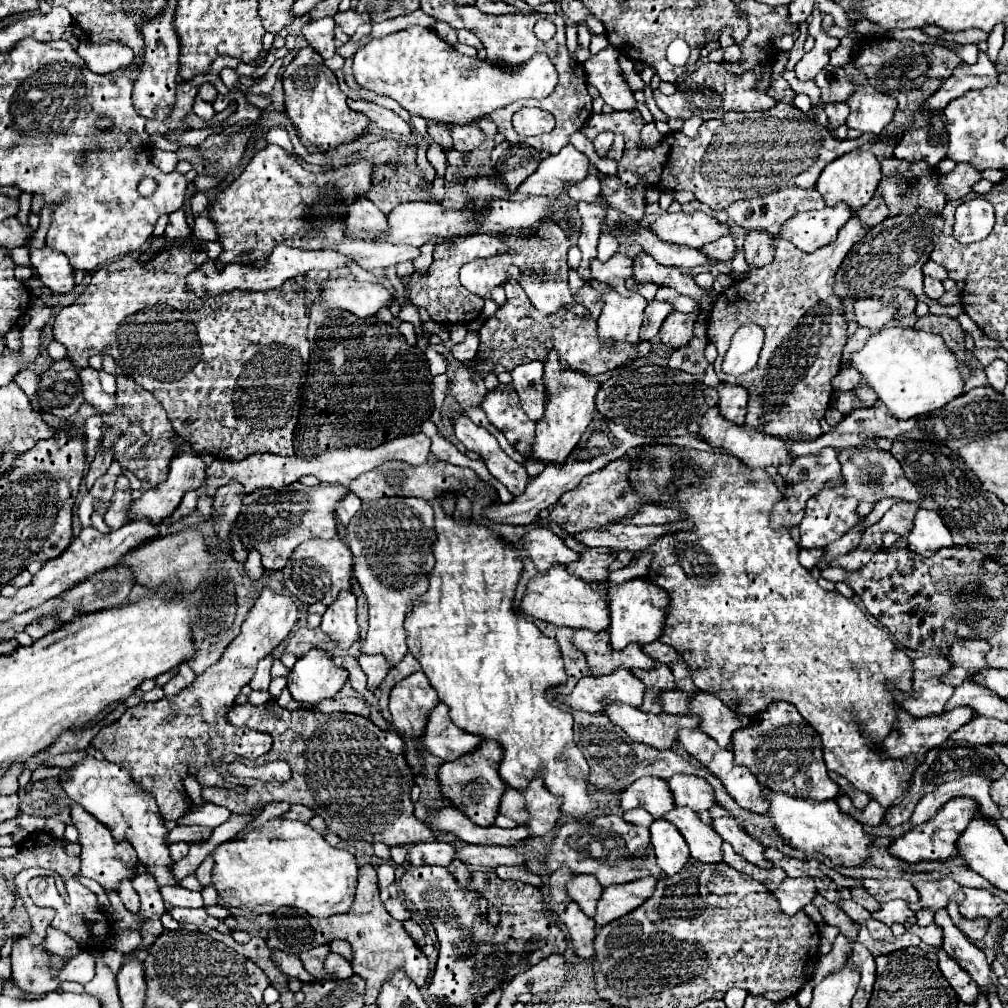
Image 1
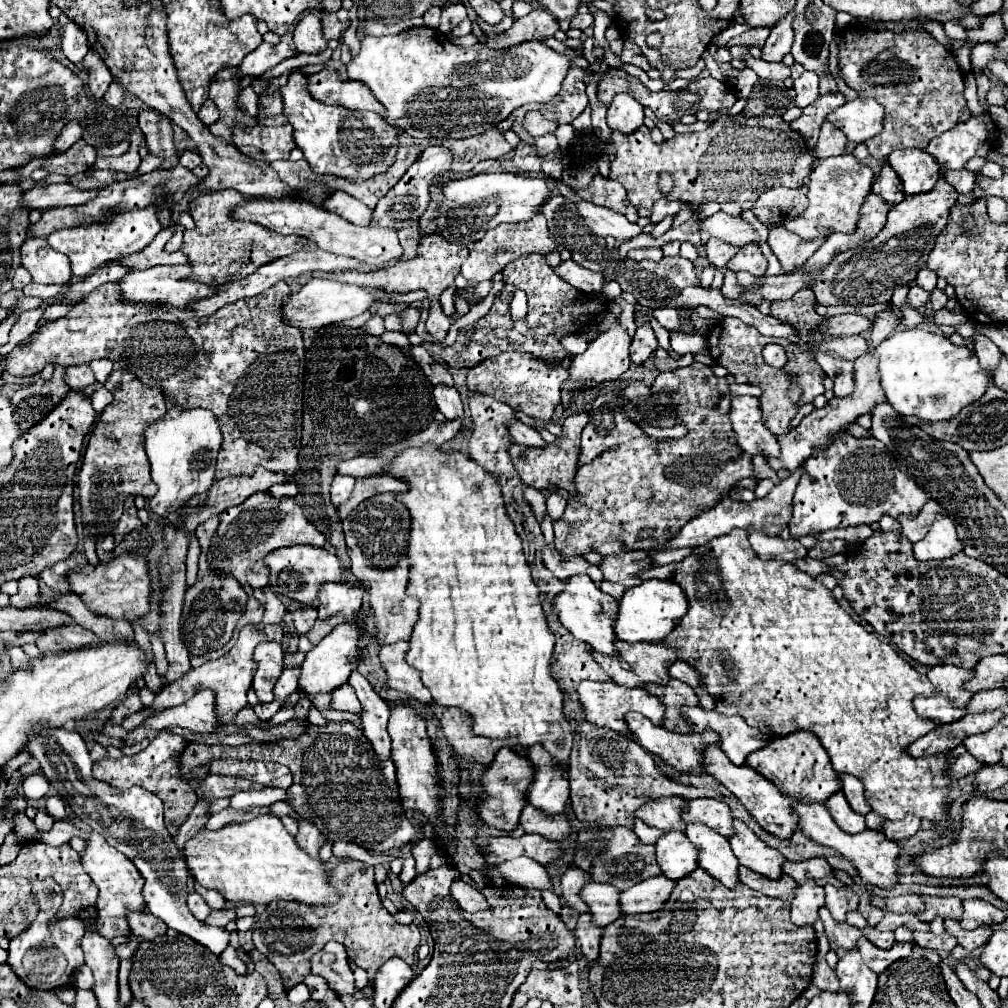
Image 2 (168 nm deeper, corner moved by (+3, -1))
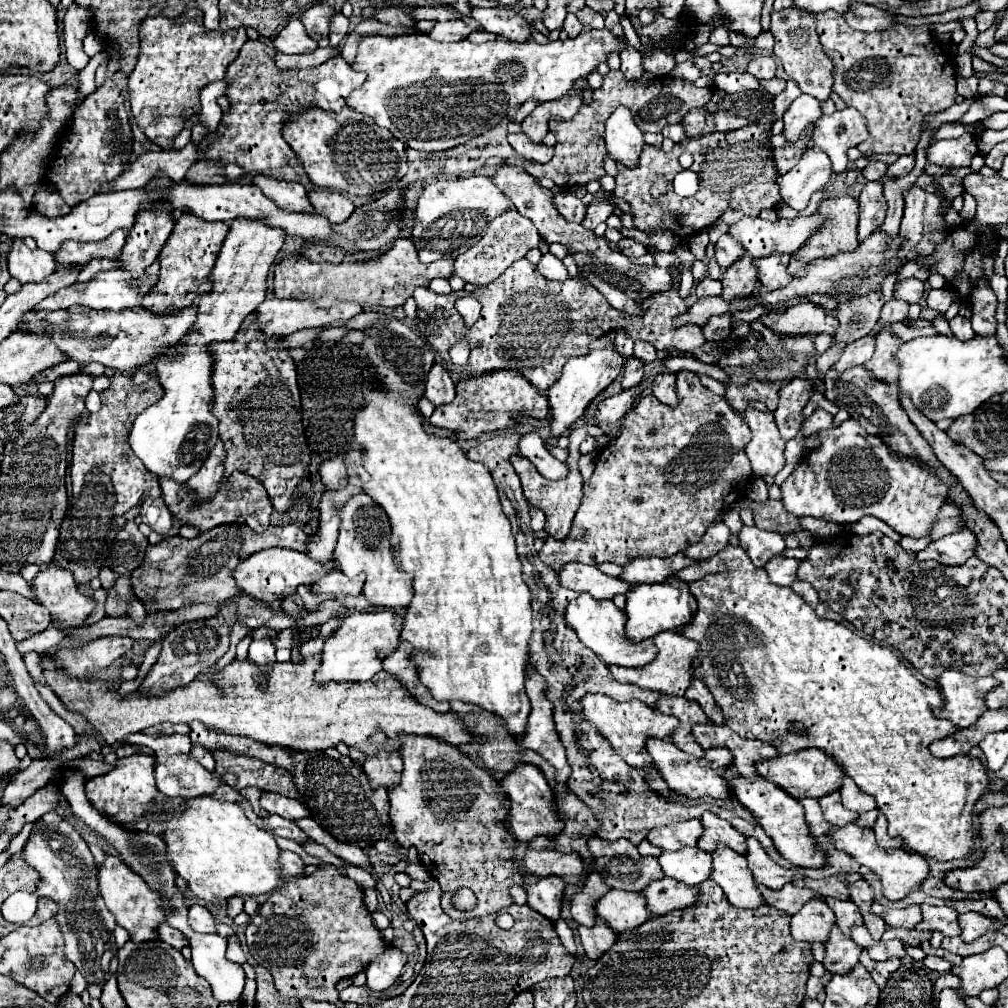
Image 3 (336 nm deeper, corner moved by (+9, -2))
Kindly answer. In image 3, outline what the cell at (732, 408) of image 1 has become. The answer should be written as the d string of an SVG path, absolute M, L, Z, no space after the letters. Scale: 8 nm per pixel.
M751 409L743 413L743 421L753 431L753 439L745 447L745 453L753 467L753 475L775 477L785 465L785 441L781 439L779 429L773 421L773 413Z

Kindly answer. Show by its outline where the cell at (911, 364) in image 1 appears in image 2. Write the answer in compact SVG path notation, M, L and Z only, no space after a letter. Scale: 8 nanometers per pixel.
M911 328L895 332L891 338L885 338L877 348L869 352L879 362L879 376L881 376L881 388L885 390L887 402L903 416L917 416L921 420L949 420L953 418L963 406L979 400L987 386L991 376L979 368L977 356L971 354L965 346L955 346L949 338L941 334L933 334L925 328Z

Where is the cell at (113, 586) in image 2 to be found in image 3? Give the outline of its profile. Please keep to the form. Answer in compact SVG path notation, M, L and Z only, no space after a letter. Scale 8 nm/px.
M47 567L37 573L29 585L35 591L33 601L43 605L53 621L65 623L67 627L81 625L97 607L95 599L89 599L79 591L73 575L59 567Z

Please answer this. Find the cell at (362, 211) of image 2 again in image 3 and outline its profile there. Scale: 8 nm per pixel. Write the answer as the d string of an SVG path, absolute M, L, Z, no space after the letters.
M319 189L319 191L309 191L309 201L315 207L315 213L325 215L331 223L343 223L351 217L355 211L355 205L339 191L329 191L329 189Z

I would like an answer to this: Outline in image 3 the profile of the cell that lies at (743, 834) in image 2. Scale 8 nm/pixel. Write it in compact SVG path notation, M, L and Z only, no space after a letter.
M747 839L747 847L749 847L749 853L747 853L747 863L749 863L749 869L753 871L753 877L759 885L765 885L769 889L781 889L783 885L795 881L801 877L799 871L795 869L783 869L781 865L777 865L767 853L765 849L759 845L757 839Z

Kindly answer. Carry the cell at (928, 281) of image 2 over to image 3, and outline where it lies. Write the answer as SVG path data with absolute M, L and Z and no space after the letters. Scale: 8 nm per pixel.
M903 279L903 281L899 281L895 285L893 297L901 299L901 301L909 301L909 303L919 303L923 293L925 293L923 281L919 281L919 279Z

